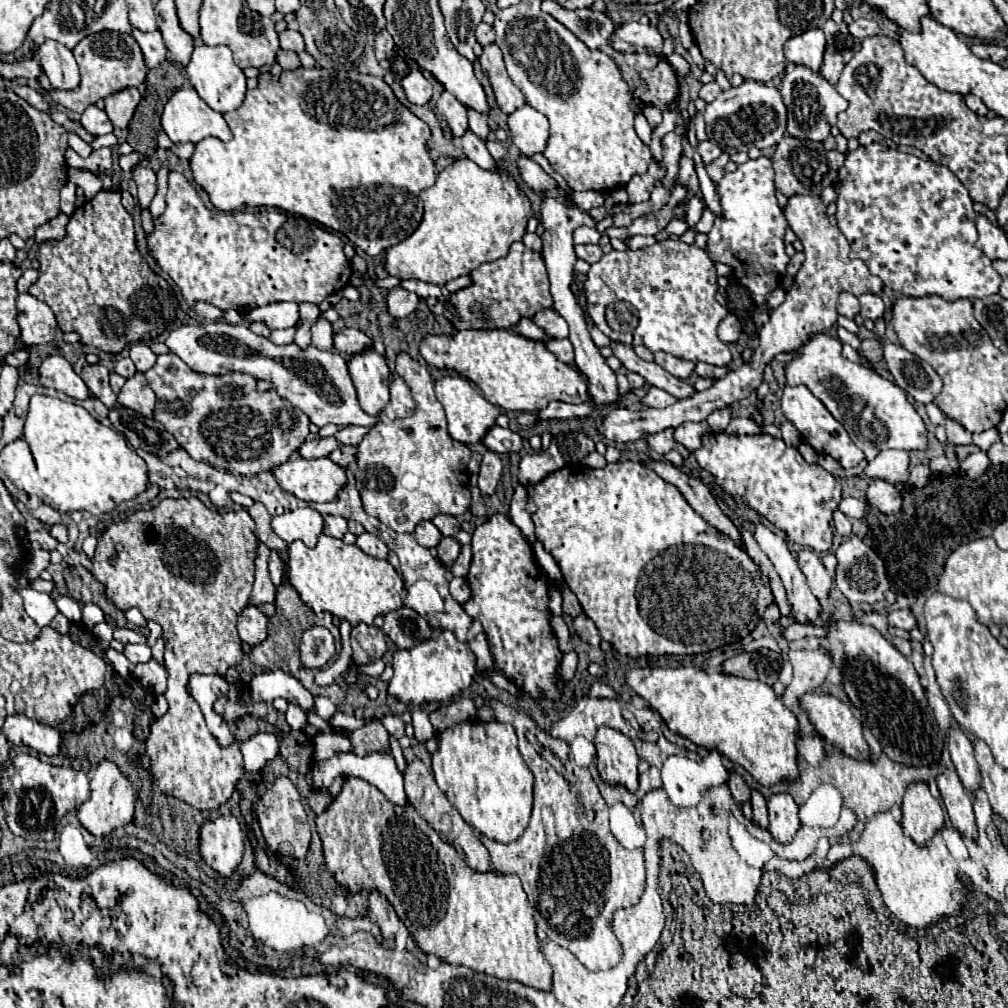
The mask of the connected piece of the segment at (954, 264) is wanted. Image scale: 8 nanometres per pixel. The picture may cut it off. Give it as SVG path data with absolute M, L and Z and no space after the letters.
M886 144L860 146L856 152L848 152L846 154L846 164L838 170L838 176L834 180L834 190L836 192L840 190L838 192L840 196L836 200L836 204L838 204L836 218L840 220L838 222L838 228L842 230L842 234L850 242L850 248L852 248L850 258L860 258L862 262L866 262L868 270L874 276L878 276L894 292L900 292L904 296L932 296L932 294L938 294L946 302L954 302L958 298L970 298L970 300L974 300L974 298L986 298L986 296L998 294L1000 284L1002 284L1002 278L992 268L992 260L980 248L976 248L978 234L976 234L976 212L972 210L972 198L968 196L968 192L962 186L962 182L946 166L940 166L940 164L934 164L934 162L926 162L926 160L920 160L916 156L910 156L910 154L902 154L902 152L894 150L894 148L888 148Z

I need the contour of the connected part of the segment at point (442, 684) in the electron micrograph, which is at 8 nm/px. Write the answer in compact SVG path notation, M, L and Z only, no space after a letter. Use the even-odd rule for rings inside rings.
M442 630L436 638L430 638L410 650L394 652L394 678L388 682L390 696L406 704L442 702L456 696L460 690L466 690L476 676L476 656L466 642L460 642L454 632Z

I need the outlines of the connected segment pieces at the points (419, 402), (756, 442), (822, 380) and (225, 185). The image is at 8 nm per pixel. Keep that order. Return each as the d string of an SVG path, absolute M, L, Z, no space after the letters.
M398 354L396 358L396 372L412 392L416 392L416 412L410 418L398 420L380 420L370 432L364 436L362 444L358 446L358 470L356 470L356 486L362 496L364 510L370 516L376 516L386 526L396 532L414 532L420 520L432 520L436 514L450 514L460 516L470 506L470 448L462 442L456 442L446 430L444 408L434 396L434 382L426 366L412 360L408 354Z
M706 434L702 448L694 452L698 464L710 470L728 494L754 508L762 518L786 532L792 542L826 552L832 546L830 520L842 500L840 482L818 464L808 464L796 448L768 434L728 436Z
M810 334L810 340L802 344L798 356L786 364L786 378L790 386L806 386L828 410L830 414L846 428L848 436L866 452L868 460L874 460L882 450L900 448L900 450L924 450L926 448L926 426L914 406L908 402L906 392L898 388L888 378L882 378L874 368L858 362L850 362L842 356L842 342L830 334Z
M300 66L296 70L282 70L280 78L274 78L270 70L262 70L258 76L258 86L254 90L248 90L244 104L232 112L226 112L224 120L228 122L228 126L232 130L232 140L230 142L222 142L218 138L200 140L196 144L196 152L190 160L196 184L200 184L208 192L214 208L228 212L228 210L244 210L250 206L266 206L266 208L280 208L280 210L286 210L292 214L300 214L304 218L320 222L322 226L330 228L332 232L344 234L350 242L354 242L354 246L362 248L368 256L378 256L380 252L400 244L410 234L414 234L414 230L420 226L422 216L424 216L424 202L422 202L422 198L418 198L418 194L422 190L430 188L438 176L436 164L430 158L430 148L428 148L428 140L432 138L432 132L424 120L420 120L416 114L412 114L394 96L392 88L382 78L358 74L358 78L352 80L348 74L336 72L334 68L320 68L320 66L314 66L314 68Z

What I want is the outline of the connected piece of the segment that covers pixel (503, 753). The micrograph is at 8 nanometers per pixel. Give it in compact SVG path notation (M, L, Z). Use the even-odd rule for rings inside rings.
M464 720L452 728L444 728L442 732L438 732L436 738L438 738L438 750L432 754L432 770L440 790L446 792L448 800L458 808L460 816L474 830L478 830L480 834L496 842L508 844L518 840L530 822L532 802L534 802L534 796L532 796L534 776L518 750L518 736L514 726L498 722L498 720L492 720L492 722Z

